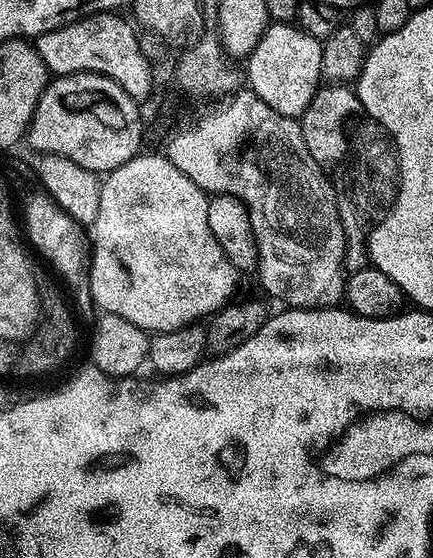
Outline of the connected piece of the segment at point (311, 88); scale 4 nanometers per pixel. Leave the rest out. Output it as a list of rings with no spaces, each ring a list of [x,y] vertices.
[[[274,23],[266,27],[259,45],[247,56],[247,83],[254,95],[259,96],[275,113],[283,113],[287,117],[297,119],[311,105],[311,97],[315,97],[318,87],[322,86],[321,78],[321,44],[322,40],[311,37],[296,25]]]

